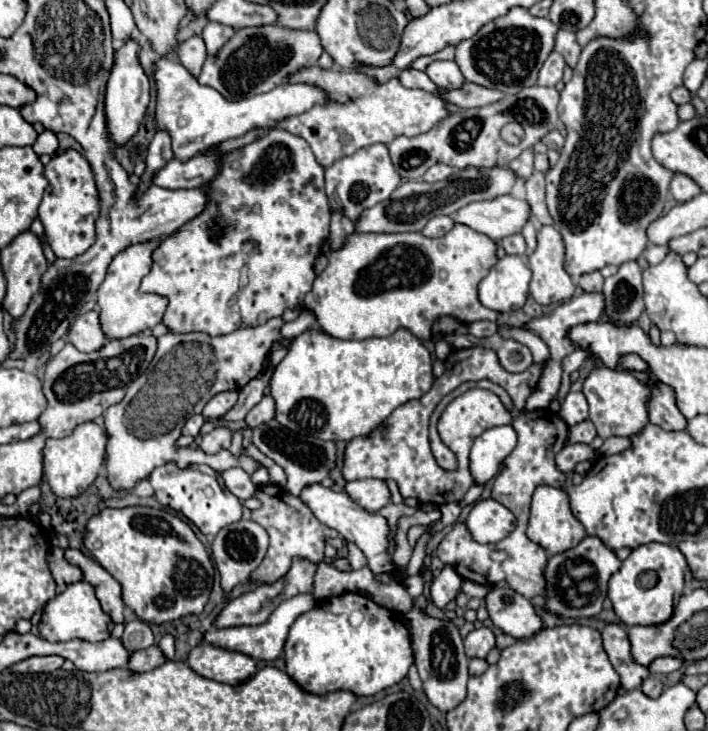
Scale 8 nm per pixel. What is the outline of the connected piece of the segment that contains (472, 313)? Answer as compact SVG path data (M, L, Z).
M456 223L452 231L446 233L442 239L430 239L422 233L350 233L344 237L344 245L340 249L328 249L324 253L328 257L328 267L322 275L316 277L314 289L306 295L306 307L316 313L320 329L338 339L388 337L396 329L406 327L418 339L430 341L430 327L442 315L450 315L466 325L480 319L496 321L498 313L486 309L478 299L478 283L488 275L490 267L498 261L496 249L496 241L460 223Z

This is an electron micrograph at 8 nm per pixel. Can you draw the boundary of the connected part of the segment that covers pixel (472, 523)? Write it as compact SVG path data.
M480 499L466 517L466 527L478 543L496 543L516 527L514 513L494 499Z

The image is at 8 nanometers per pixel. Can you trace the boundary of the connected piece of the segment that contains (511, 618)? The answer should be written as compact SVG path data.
M490 587L484 603L494 625L514 639L532 637L542 627L542 621L536 615L532 603L514 589Z

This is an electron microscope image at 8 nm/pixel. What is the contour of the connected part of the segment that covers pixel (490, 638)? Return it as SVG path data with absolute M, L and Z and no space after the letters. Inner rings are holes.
M478 627L472 633L468 633L468 637L464 639L464 649L468 653L468 659L472 657L486 659L490 649L494 649L494 645L496 645L494 633L488 627Z

